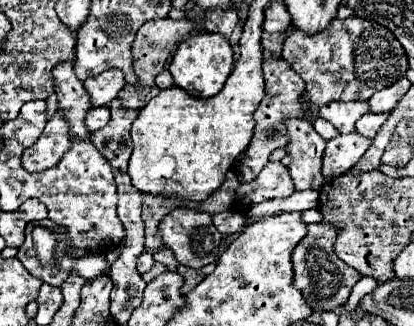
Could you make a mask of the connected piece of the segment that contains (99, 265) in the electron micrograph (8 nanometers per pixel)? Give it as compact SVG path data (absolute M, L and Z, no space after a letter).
M89 254L85 258L79 258L73 268L71 268L71 274L75 276L81 276L85 280L91 280L95 276L99 276L103 270L107 270L111 264L105 262L105 258L101 254Z

